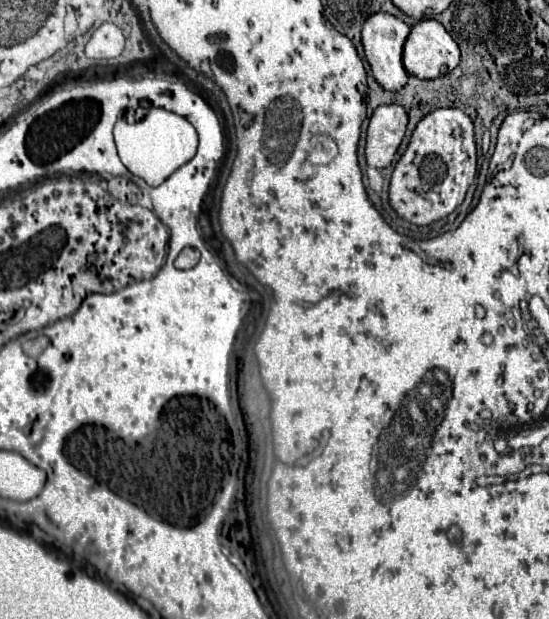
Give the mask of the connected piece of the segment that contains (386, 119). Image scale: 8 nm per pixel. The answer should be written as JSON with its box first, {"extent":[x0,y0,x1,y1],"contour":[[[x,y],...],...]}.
{"extent":[366,105,408,167],"contour":[[[380,105],[374,109],[366,131],[366,163],[368,167],[388,167],[402,143],[408,115],[400,105]]]}

